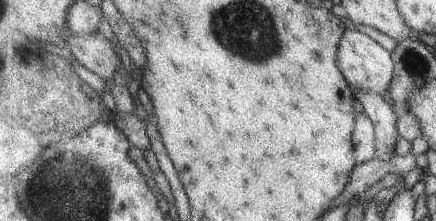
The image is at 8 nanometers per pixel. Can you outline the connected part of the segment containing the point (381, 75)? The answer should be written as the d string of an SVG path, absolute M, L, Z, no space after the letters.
M359 29L348 31L342 41L339 51L341 69L353 85L357 98L358 90L365 90L379 95L390 91L395 75L395 60L393 53L382 47L380 43L362 33Z

